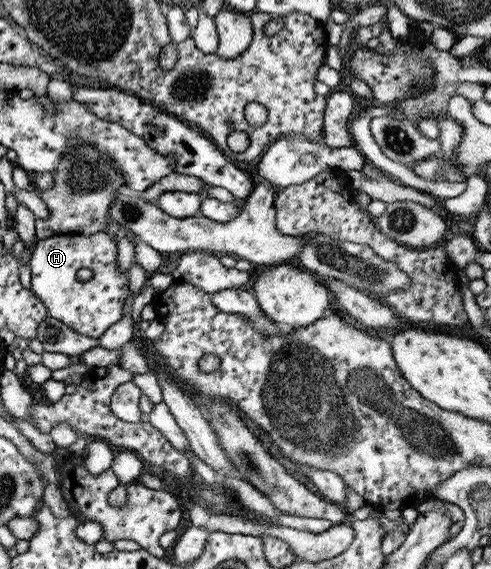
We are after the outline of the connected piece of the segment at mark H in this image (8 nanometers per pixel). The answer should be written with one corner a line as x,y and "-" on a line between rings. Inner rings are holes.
99,232
88,236
79,234
55,234
51,237
36,240
34,250
29,257
31,293
36,295
45,307
47,316
61,321
75,333
98,339
109,325
117,323
123,314
123,305
129,299
127,275
117,266
115,242
107,233
-
79,269
89,269
91,278
80,281
75,275

